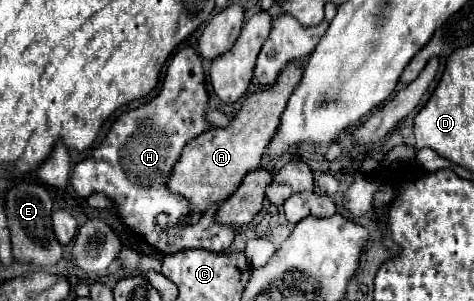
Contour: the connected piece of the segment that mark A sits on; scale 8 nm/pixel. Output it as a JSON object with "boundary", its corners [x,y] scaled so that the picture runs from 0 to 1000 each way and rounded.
{"boundary":[[[612,209],[612,223],[603,223],[603,236],[591,236],[578,289],[540,302],[519,322],[519,336],[511,342],[511,362],[485,402],[481,422],[447,422],[447,429],[430,435],[426,449],[409,455],[401,475],[392,475],[392,488],[350,608],[350,628],[359,641],[384,648],[388,661],[397,661],[397,674],[405,688],[401,714],[380,734],[384,748],[414,741],[422,728],[422,714],[430,714],[435,694],[443,694],[447,681],[473,674],[485,654],[485,641],[498,635],[502,608],[511,608],[519,568],[549,555],[557,495],[570,475],[570,462],[591,409],[591,382],[595,382],[620,289],[633,276],[633,256],[637,256],[637,209]]]}

